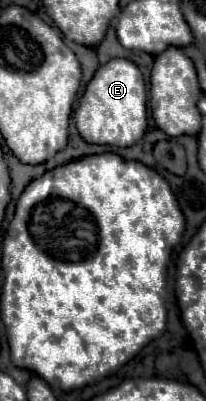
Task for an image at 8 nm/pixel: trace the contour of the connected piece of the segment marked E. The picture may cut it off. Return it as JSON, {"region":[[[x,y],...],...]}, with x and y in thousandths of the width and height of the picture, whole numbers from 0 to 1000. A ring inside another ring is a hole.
{"region":[[[549,145],[500,160],[422,209],[383,269],[364,274],[383,334],[432,359],[646,364],[714,324],[714,224],[684,175],[607,145]]]}

